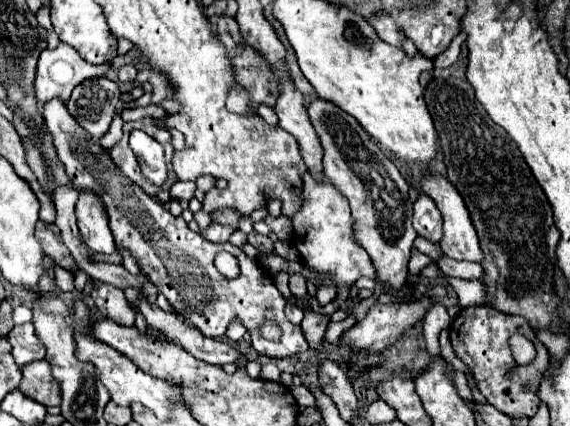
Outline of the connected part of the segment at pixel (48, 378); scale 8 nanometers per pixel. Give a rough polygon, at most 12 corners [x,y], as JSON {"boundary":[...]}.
{"boundary":[[48,361],[22,367],[22,393],[52,407],[60,385]]}

